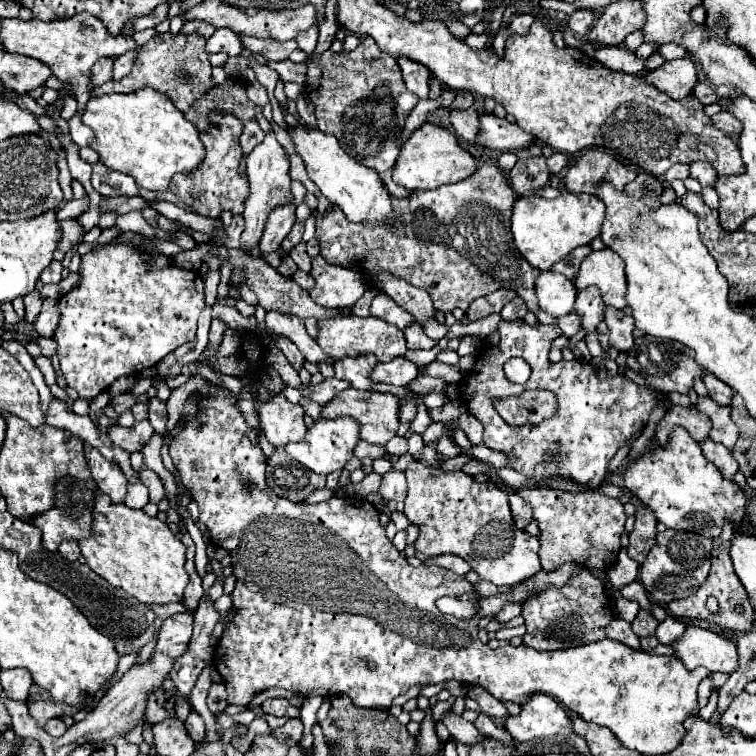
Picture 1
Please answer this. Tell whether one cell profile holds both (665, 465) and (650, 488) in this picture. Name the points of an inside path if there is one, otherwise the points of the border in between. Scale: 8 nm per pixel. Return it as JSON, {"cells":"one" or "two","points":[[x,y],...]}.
{"cells":"one","points":[[658,475]]}

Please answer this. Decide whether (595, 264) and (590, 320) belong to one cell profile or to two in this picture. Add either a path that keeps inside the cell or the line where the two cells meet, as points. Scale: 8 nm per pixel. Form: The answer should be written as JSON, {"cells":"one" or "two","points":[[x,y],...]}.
{"cells":"two","points":[[577,291],[589,288],[590,286],[598,287],[600,294],[602,295],[602,300],[604,301],[604,304],[607,307]]}

